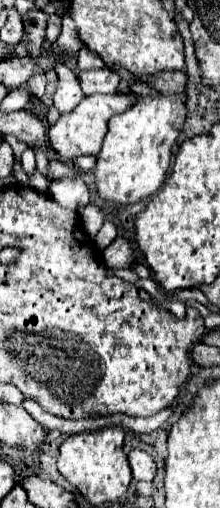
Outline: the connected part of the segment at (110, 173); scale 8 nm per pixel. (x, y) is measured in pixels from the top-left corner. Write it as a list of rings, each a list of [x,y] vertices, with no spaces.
[[[139,96],[133,108],[109,120],[109,132],[97,156],[95,184],[97,196],[109,204],[133,206],[153,196],[165,182],[171,148],[185,122],[185,98],[179,96]]]

